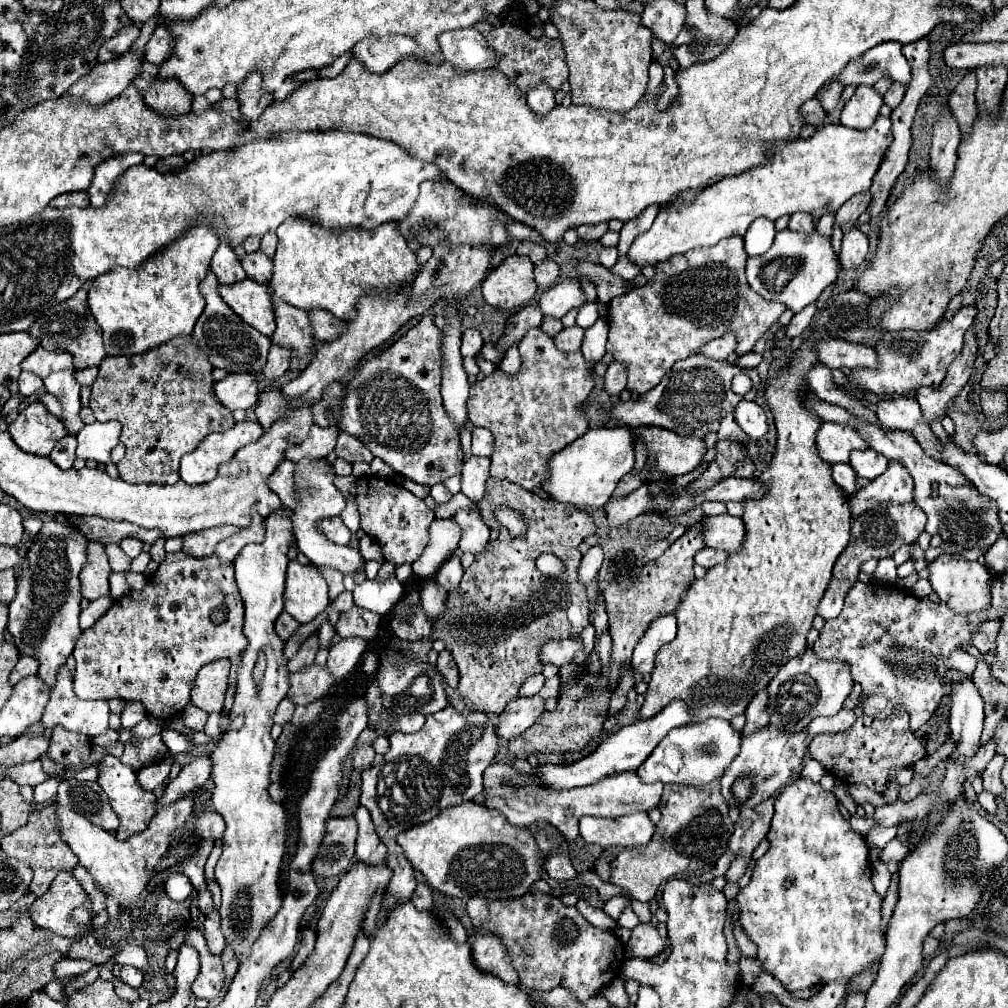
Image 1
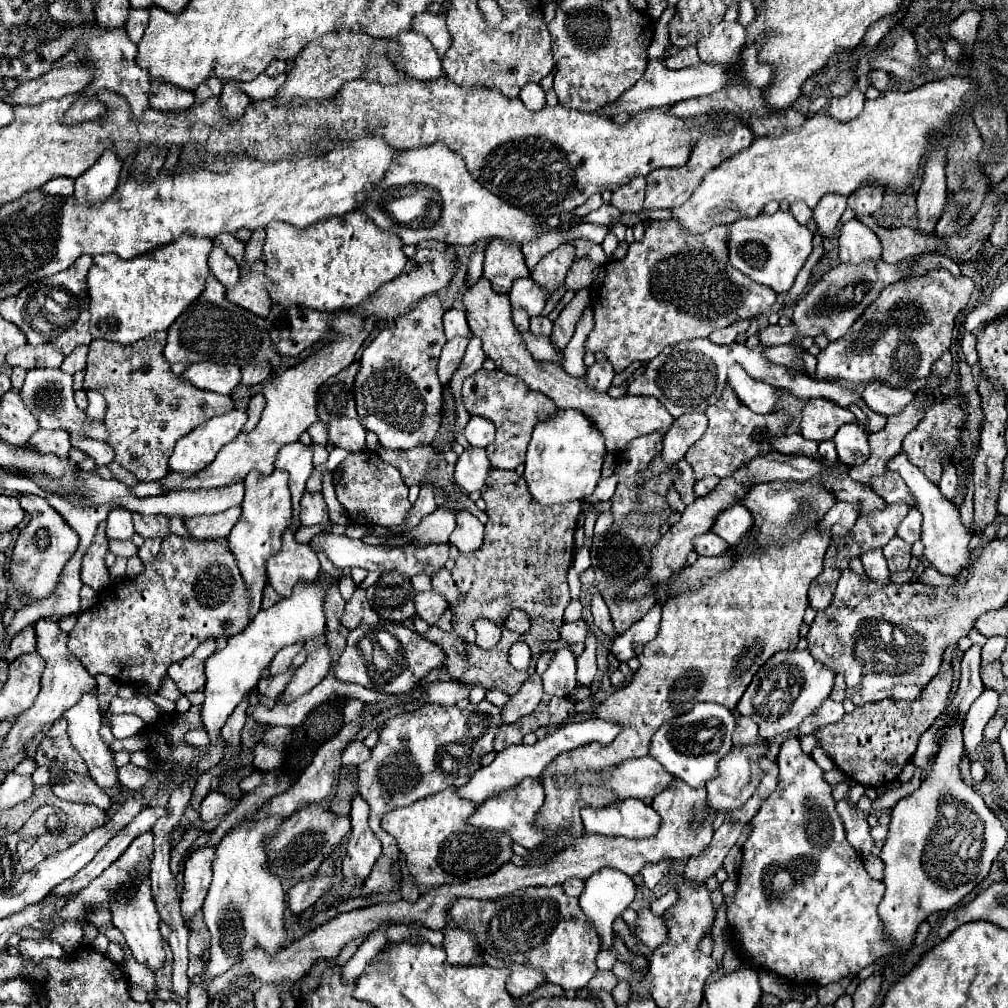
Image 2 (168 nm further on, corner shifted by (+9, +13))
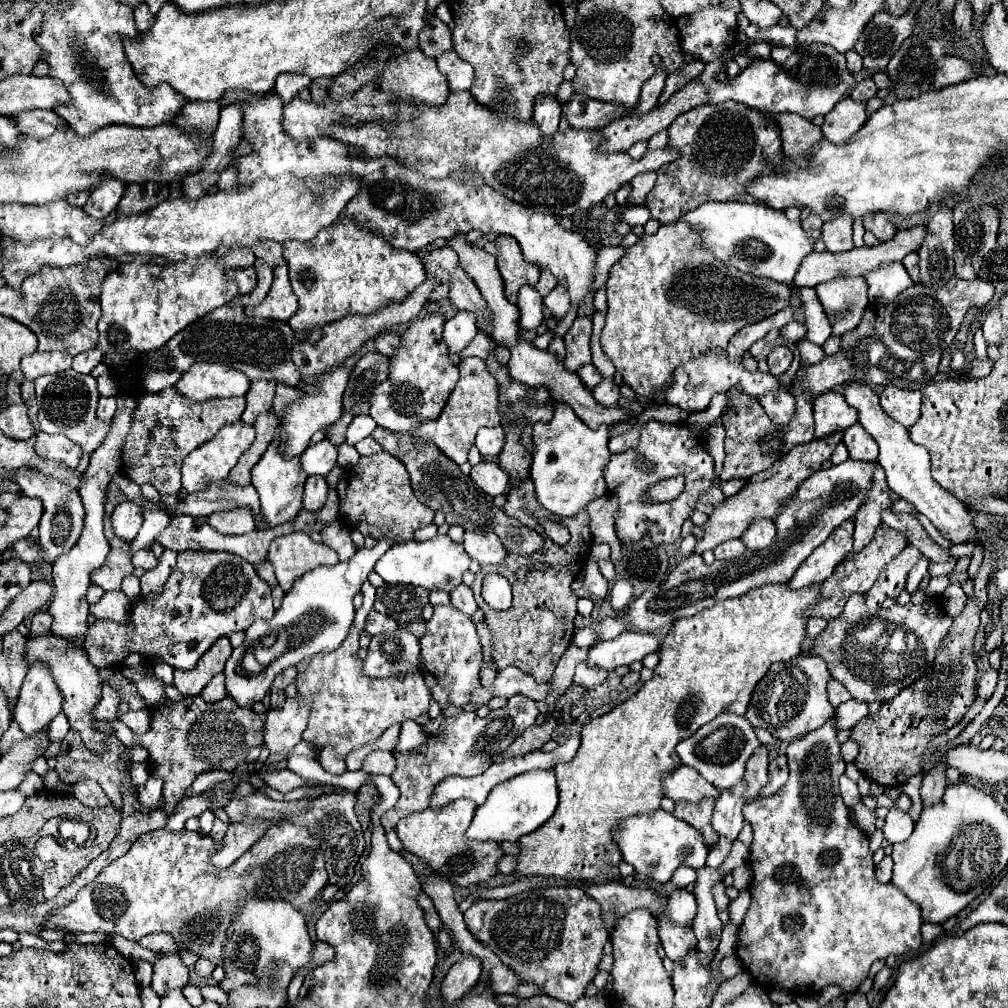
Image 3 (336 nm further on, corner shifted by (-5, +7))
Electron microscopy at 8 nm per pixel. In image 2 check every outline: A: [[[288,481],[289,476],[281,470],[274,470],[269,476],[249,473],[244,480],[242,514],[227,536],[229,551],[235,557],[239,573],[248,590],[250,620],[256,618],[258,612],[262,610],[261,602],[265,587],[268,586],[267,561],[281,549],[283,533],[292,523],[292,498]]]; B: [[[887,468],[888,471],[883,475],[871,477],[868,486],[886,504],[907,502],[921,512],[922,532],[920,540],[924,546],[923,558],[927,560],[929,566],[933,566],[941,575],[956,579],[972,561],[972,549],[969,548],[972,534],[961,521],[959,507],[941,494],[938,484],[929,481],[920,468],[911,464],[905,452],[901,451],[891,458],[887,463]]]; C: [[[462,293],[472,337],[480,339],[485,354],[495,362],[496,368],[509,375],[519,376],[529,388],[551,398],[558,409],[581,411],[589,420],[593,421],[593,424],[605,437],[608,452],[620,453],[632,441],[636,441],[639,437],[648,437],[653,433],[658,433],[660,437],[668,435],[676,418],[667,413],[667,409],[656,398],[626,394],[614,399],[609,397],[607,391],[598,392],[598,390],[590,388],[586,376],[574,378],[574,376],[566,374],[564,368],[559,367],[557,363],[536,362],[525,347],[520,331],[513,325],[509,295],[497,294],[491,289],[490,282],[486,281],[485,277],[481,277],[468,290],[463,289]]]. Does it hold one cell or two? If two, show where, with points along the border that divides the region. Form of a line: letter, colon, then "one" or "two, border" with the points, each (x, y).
A: one
B: two, border (888, 470), (891, 469), (900, 476), (916, 506)
C: one

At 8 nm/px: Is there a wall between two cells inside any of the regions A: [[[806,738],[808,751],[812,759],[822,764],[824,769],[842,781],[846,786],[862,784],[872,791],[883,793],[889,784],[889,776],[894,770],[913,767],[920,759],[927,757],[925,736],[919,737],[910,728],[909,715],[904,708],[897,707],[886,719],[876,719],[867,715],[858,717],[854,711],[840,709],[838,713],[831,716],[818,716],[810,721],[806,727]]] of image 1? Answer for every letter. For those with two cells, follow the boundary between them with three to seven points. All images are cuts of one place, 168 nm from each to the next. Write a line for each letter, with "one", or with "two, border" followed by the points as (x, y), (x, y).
A: two, border (857, 718), (845, 730), (820, 733), (809, 742)

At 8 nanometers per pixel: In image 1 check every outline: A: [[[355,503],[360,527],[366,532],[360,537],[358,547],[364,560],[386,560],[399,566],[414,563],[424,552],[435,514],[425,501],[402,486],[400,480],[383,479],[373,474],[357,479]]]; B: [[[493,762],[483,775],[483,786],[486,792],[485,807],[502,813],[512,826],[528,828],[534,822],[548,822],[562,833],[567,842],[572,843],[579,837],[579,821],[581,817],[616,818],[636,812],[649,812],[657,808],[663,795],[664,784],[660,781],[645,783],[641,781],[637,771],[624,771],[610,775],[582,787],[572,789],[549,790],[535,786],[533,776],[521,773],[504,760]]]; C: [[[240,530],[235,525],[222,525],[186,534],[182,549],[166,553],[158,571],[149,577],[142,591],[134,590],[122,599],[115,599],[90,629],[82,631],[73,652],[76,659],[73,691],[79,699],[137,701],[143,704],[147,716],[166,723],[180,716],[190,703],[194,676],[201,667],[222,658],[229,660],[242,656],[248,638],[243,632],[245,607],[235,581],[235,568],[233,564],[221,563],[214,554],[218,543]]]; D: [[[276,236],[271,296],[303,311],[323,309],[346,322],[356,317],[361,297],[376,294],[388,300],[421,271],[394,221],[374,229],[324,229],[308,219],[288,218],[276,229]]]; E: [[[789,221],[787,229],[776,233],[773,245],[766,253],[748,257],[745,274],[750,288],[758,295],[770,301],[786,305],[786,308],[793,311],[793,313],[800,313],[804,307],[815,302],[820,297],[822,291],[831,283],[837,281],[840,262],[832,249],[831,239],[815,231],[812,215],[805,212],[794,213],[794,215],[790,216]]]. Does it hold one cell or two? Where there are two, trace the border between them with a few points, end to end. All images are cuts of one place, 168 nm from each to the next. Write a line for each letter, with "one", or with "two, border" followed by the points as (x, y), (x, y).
A: two, border (366, 534), (380, 548), (384, 560)
B: one
C: two, border (180, 550), (193, 556), (213, 554)
D: one
E: two, border (787, 229), (807, 233), (814, 231)

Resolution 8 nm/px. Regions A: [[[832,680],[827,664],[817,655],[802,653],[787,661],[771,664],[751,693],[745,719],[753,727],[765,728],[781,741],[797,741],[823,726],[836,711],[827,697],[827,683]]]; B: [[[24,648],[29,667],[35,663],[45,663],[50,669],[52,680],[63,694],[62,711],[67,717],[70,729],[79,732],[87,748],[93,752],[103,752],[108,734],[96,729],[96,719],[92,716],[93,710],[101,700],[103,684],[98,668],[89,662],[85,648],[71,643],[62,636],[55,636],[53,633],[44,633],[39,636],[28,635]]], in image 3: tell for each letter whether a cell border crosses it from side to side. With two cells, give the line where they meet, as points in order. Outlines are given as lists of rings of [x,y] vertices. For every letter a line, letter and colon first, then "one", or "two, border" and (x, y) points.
A: one
B: one

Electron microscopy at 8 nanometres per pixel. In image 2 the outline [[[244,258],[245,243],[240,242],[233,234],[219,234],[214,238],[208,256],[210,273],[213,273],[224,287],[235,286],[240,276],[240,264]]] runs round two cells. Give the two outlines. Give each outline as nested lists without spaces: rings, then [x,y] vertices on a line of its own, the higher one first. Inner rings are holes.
[[[219,234],[219,236],[214,238],[214,243],[220,244],[225,252],[227,252],[238,265],[243,262],[245,258],[245,243],[240,242],[233,234]]]
[[[213,243],[212,250],[208,256],[208,267],[210,273],[213,273],[213,276],[224,287],[237,284],[240,276],[240,265],[225,252],[220,244]]]

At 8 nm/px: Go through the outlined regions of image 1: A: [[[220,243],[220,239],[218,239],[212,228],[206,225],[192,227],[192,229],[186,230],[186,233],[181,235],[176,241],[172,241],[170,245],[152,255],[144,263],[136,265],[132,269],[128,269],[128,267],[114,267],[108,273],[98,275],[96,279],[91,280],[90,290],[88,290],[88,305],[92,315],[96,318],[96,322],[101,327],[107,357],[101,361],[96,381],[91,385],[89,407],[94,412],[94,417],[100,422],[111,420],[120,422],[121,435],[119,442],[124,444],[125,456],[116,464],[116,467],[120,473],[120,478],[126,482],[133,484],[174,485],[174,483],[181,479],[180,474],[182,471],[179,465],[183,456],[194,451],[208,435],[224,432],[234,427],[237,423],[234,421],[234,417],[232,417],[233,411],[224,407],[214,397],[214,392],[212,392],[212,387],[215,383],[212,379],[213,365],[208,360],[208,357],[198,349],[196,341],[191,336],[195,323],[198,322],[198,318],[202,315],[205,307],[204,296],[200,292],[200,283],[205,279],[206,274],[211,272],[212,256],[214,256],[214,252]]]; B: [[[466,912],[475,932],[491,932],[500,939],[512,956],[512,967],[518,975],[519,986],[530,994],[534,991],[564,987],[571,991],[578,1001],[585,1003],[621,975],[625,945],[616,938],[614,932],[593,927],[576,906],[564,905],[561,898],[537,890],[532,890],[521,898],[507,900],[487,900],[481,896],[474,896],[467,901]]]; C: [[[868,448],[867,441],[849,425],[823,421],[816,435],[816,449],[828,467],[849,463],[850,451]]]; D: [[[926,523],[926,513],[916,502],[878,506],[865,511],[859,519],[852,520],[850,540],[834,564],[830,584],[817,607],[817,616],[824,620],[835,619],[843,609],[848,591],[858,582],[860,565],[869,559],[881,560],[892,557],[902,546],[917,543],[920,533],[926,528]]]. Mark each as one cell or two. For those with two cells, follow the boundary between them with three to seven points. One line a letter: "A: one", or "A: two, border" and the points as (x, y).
A: two, border (190, 335), (174, 336), (145, 352), (137, 354), (107, 355)
B: one
C: one
D: one

